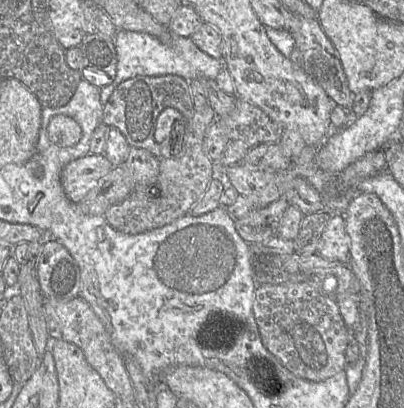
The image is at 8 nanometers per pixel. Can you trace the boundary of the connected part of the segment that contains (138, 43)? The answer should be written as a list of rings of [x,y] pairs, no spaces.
[[[118,30],[114,36],[118,59],[117,74],[112,84],[100,89],[100,101],[103,106],[122,82],[136,76],[177,75],[187,81],[203,78],[215,80],[221,70],[225,68],[221,60],[212,58],[200,50],[190,37],[171,34],[169,37],[169,42],[164,42],[150,34]]]

